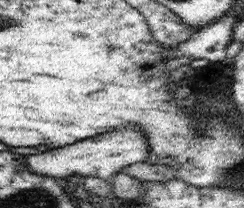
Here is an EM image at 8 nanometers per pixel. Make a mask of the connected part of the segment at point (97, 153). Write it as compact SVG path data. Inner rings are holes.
M123 128L119 132L107 132L103 136L93 136L91 140L80 140L77 144L69 144L64 147L53 147L53 149L41 153L27 155L24 163L28 169L40 175L56 178L72 178L81 175L96 176L103 180L112 180L114 176L131 166L134 162L144 162L148 157L147 138L139 128Z

